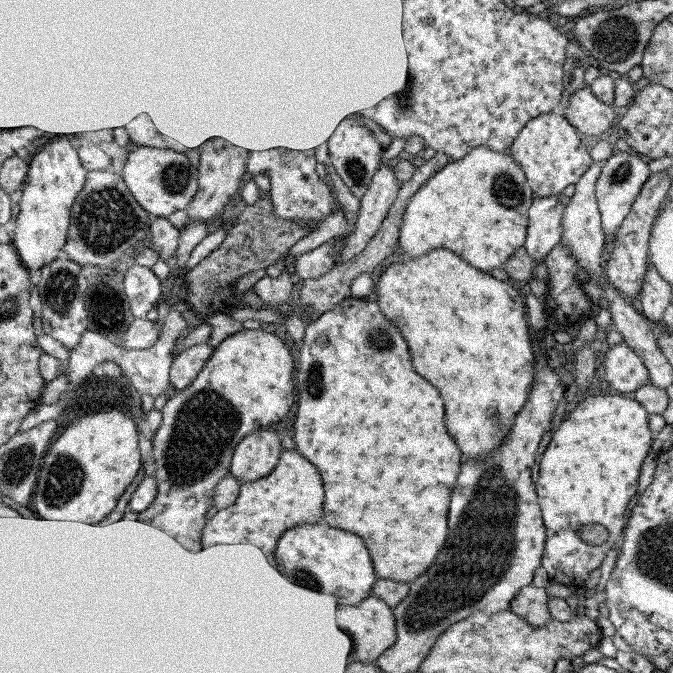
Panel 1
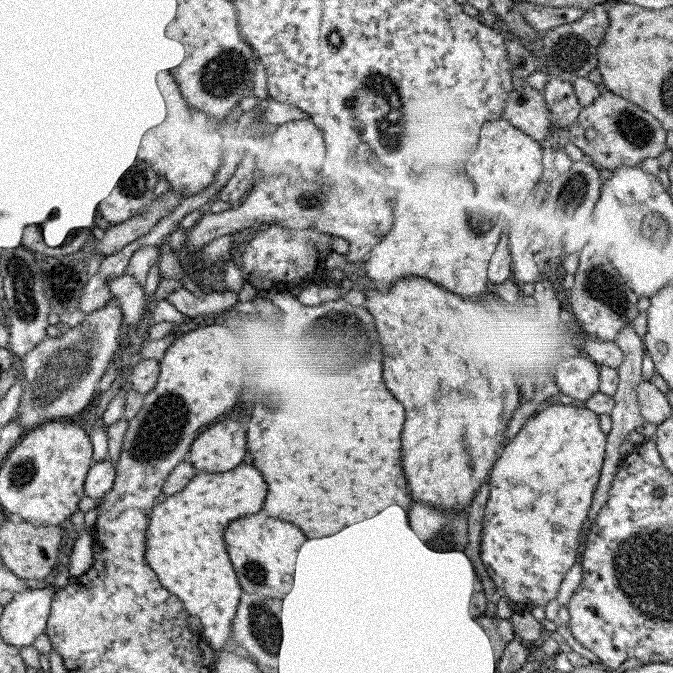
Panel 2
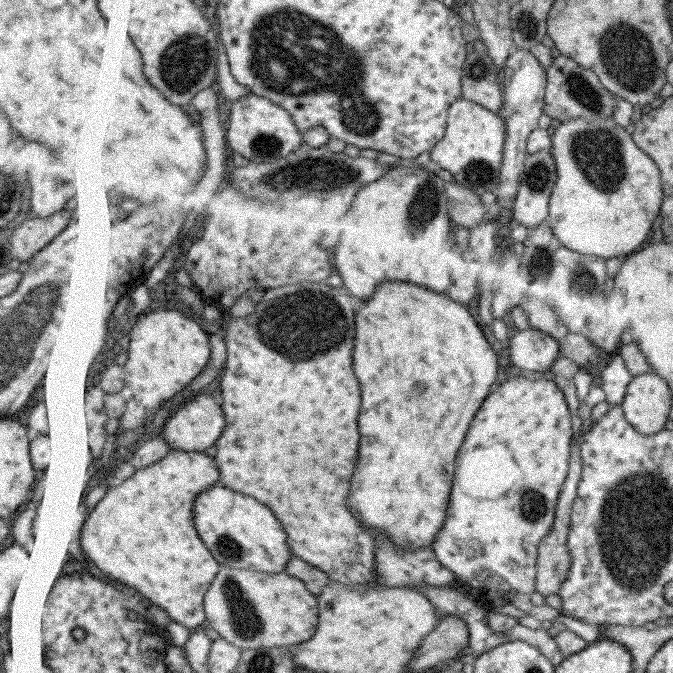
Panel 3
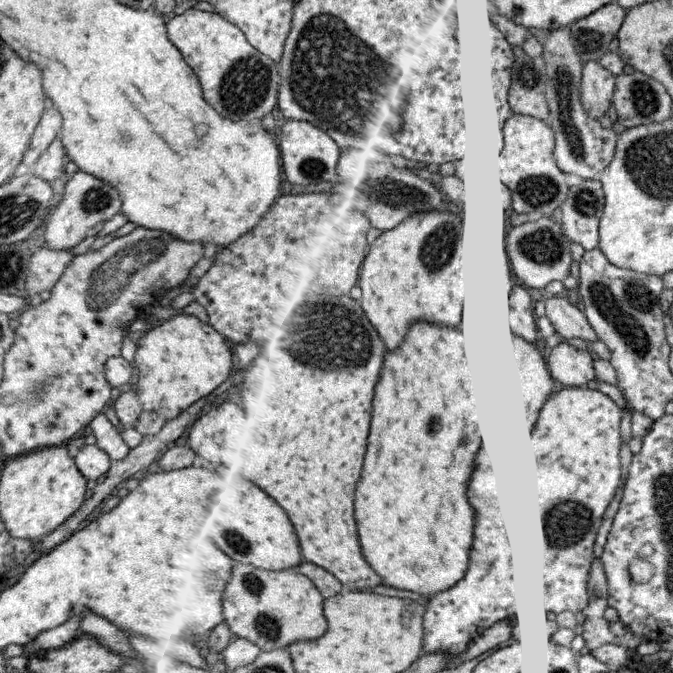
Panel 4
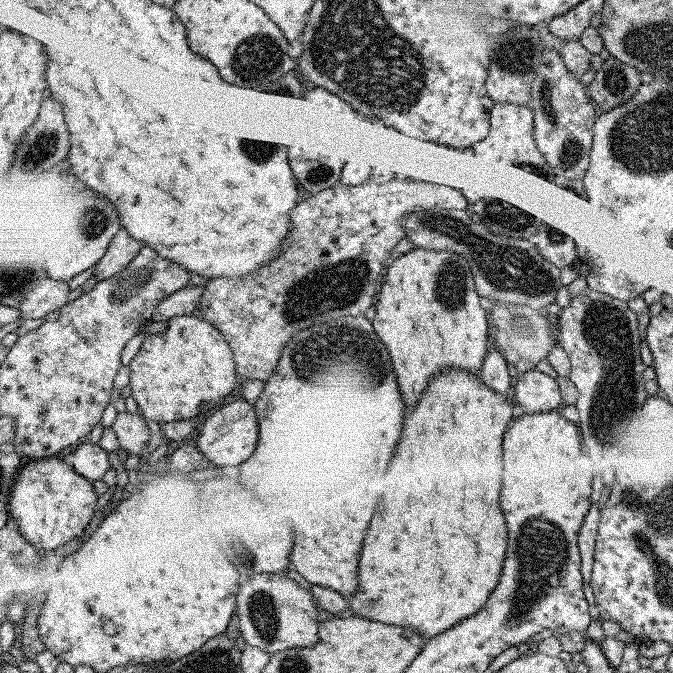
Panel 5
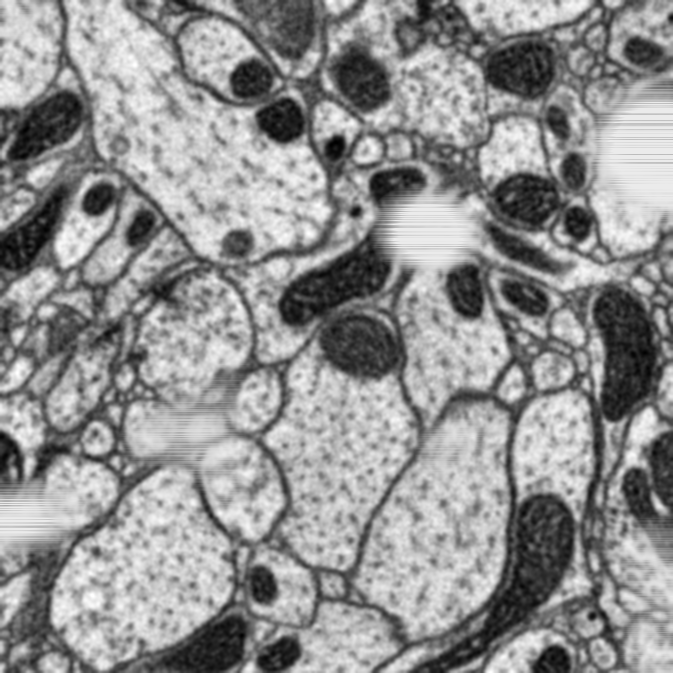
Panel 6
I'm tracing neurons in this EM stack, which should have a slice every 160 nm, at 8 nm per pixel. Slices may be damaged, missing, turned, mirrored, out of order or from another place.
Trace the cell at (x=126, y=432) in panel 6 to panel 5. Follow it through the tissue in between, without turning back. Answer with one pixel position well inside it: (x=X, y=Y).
(x=131, y=432)

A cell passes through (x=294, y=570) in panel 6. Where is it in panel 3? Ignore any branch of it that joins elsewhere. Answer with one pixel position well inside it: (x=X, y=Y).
(x=252, y=610)

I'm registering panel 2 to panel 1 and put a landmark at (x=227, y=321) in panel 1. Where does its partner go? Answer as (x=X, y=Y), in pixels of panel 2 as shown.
(x=188, y=321)

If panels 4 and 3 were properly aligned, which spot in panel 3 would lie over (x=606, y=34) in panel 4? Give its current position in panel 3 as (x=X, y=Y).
(x=534, y=14)

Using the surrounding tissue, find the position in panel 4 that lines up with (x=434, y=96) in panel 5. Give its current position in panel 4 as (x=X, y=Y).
(x=421, y=108)

